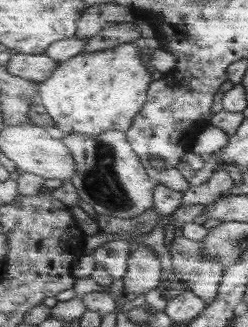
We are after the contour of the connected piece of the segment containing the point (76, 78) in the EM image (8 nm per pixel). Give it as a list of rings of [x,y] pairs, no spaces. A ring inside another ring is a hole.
[[[135,42],[121,44],[117,48],[101,50],[101,52],[84,51],[67,61],[62,61],[53,77],[41,83],[42,104],[46,112],[53,118],[54,126],[65,136],[72,133],[92,138],[101,137],[111,130],[127,133],[136,122],[137,114],[145,108],[153,84],[153,75],[147,70],[147,58],[141,57],[141,48]]]

